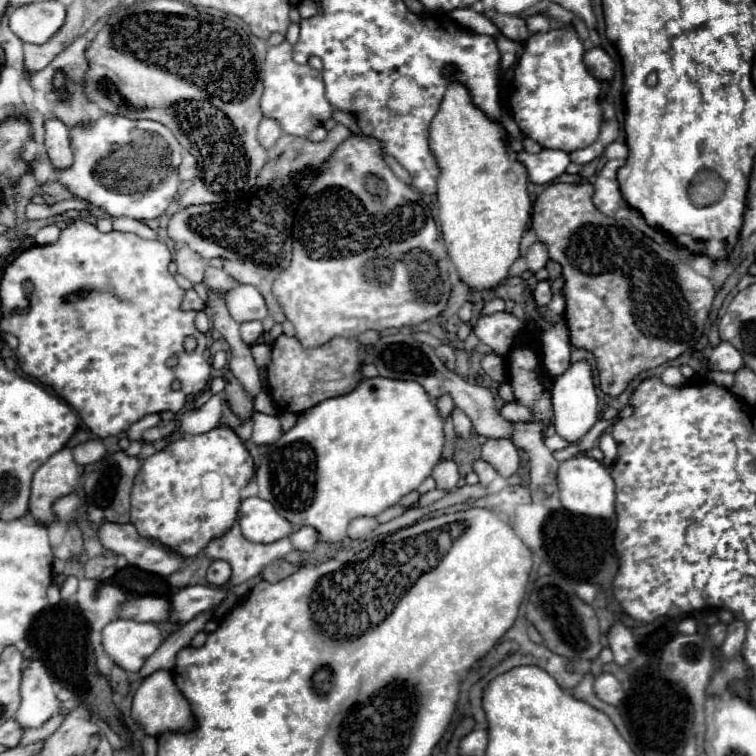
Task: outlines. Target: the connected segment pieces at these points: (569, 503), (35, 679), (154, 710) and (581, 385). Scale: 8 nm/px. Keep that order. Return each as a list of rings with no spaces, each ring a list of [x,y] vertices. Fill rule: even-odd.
[[[588,456],[568,458],[558,468],[558,486],[560,486],[560,502],[568,512],[602,518],[606,522],[614,520],[614,480],[610,470]]]
[[[30,660],[22,670],[20,696],[22,702],[16,712],[16,720],[22,726],[40,726],[54,714],[62,712],[62,704],[52,690],[52,678],[42,660]]]
[[[152,674],[148,676],[134,694],[132,702],[132,718],[140,724],[140,728],[148,736],[162,736],[166,732],[190,732],[194,730],[194,716],[190,710],[190,702],[178,692],[172,674]]]
[[[586,362],[572,364],[552,386],[552,410],[554,410],[554,428],[560,438],[568,444],[578,444],[584,434],[598,420],[598,396],[592,382],[592,370]]]

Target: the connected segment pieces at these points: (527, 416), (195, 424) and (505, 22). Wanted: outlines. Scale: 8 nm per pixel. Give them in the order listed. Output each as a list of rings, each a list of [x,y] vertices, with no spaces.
[[[510,402],[510,404],[504,404],[502,408],[500,408],[500,414],[506,418],[506,420],[510,420],[510,422],[532,422],[532,418],[534,418],[534,414],[530,412],[530,408],[526,408],[526,406],[522,406],[522,404],[518,404],[518,402]]]
[[[214,394],[202,408],[184,412],[182,420],[180,420],[180,432],[204,434],[204,432],[216,428],[220,422],[220,416],[222,416],[222,404],[224,404],[222,394]]]
[[[494,16],[492,22],[498,26],[502,36],[514,42],[524,42],[530,36],[526,20],[522,16]]]

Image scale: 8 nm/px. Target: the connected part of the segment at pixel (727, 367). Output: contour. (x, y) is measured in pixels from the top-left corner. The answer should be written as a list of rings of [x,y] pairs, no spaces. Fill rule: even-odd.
[[[720,342],[718,346],[712,348],[710,356],[708,356],[708,364],[706,370],[722,370],[722,372],[736,372],[744,366],[744,360],[740,356],[740,352],[726,342]]]

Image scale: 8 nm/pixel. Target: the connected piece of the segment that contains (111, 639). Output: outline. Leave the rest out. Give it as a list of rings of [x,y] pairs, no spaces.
[[[118,618],[102,630],[102,646],[106,654],[126,672],[138,672],[162,640],[162,632],[152,622]]]

